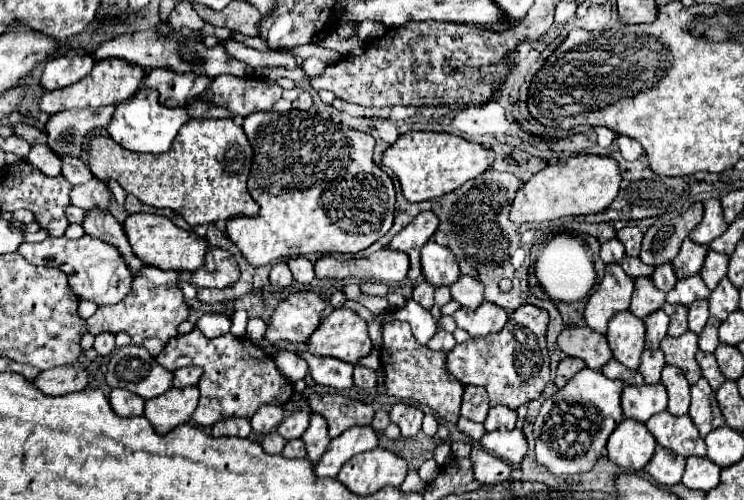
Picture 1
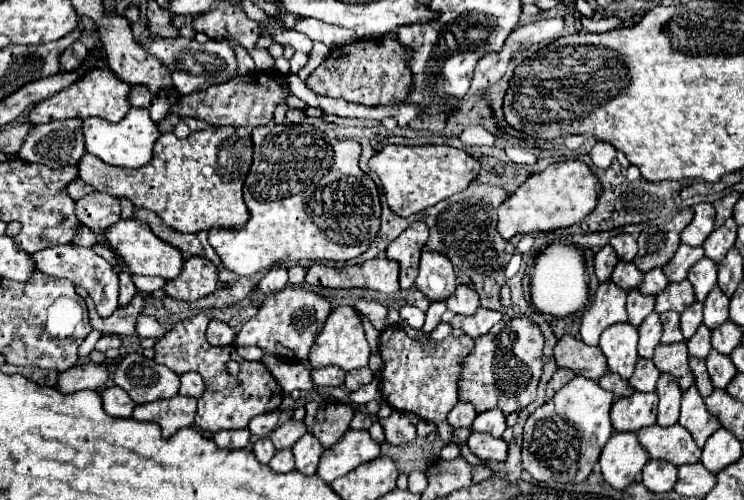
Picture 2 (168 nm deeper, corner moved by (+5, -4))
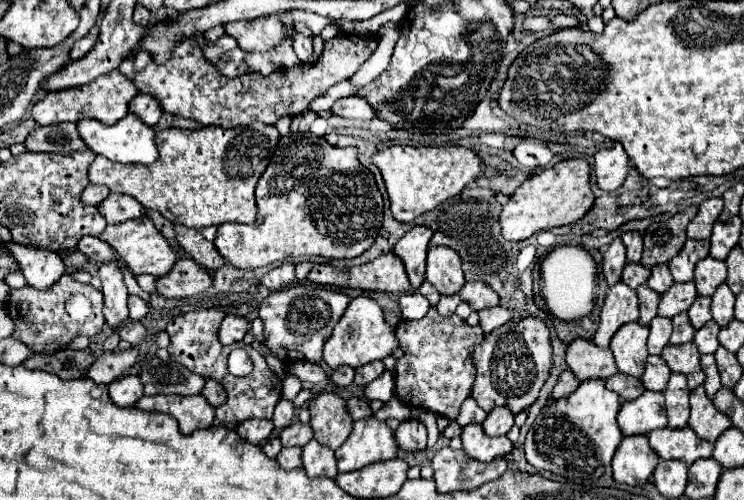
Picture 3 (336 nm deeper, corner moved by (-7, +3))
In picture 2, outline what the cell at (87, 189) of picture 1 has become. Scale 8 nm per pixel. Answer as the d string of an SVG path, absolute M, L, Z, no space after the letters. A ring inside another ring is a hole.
M100 192L88 194L76 202L76 216L94 232L110 228L120 220L120 200Z

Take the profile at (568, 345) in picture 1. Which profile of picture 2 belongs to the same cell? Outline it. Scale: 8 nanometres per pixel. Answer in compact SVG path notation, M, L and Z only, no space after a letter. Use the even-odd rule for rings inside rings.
M562 336L554 348L554 358L560 368L568 368L578 376L600 380L606 372L606 358L598 346L586 346L574 336Z

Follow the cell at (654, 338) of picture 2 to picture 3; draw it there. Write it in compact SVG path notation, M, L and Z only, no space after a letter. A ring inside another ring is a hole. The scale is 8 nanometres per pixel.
M654 317L650 323L650 337L648 337L648 351L652 355L660 355L664 345L672 335L672 321L668 317Z

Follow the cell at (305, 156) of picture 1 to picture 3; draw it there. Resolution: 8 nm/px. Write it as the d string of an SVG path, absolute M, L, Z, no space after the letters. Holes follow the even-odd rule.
M298 131L280 137L280 143L256 185L258 219L254 225L224 223L218 227L214 245L226 263L238 269L256 269L278 261L298 257L330 257L330 259L352 259L372 247L380 223L384 217L384 199L376 187L376 179L368 167L358 161L356 147L336 147L324 137L316 137L308 131Z

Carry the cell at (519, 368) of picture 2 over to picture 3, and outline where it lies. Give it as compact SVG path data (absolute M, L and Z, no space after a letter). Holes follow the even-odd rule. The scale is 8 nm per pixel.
M538 317L508 321L506 325L488 333L472 357L476 367L472 397L476 403L484 411L492 411L494 407L504 405L512 413L520 413L538 399L538 393L550 375L552 345L548 325Z

